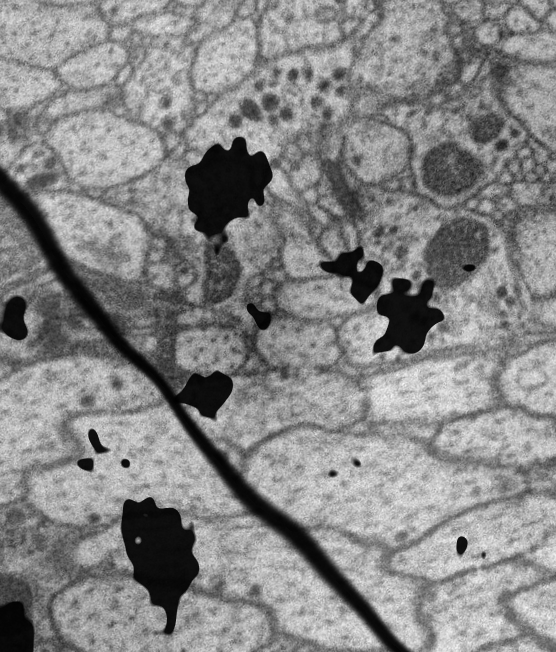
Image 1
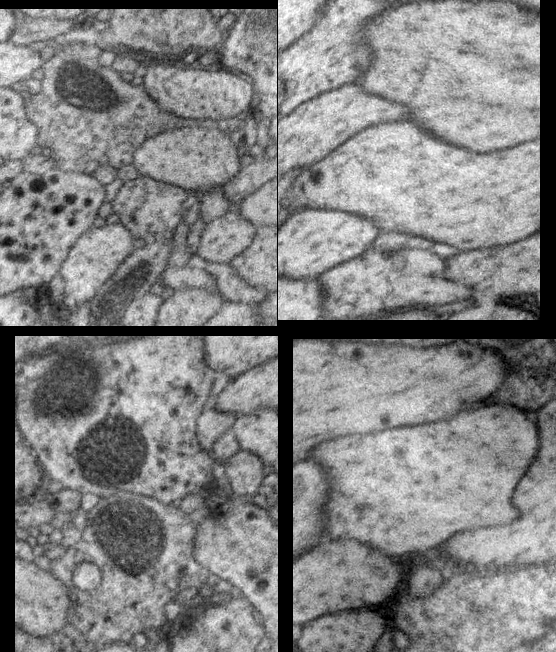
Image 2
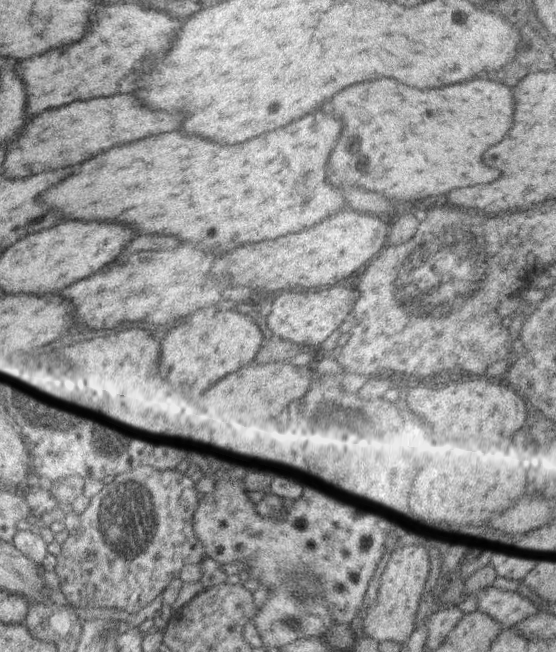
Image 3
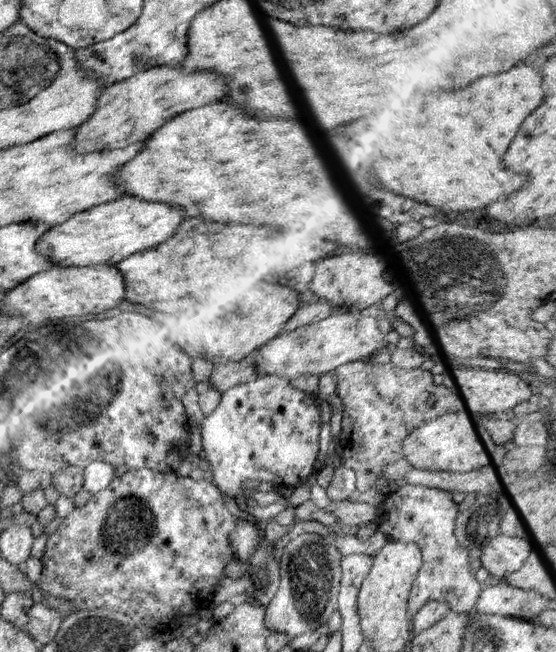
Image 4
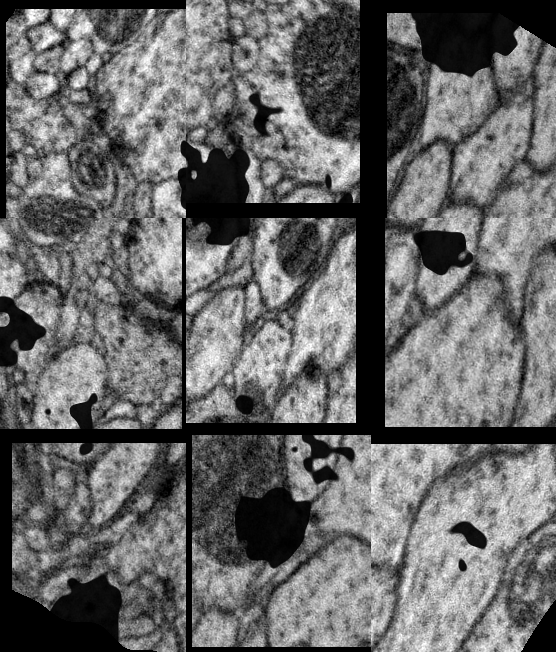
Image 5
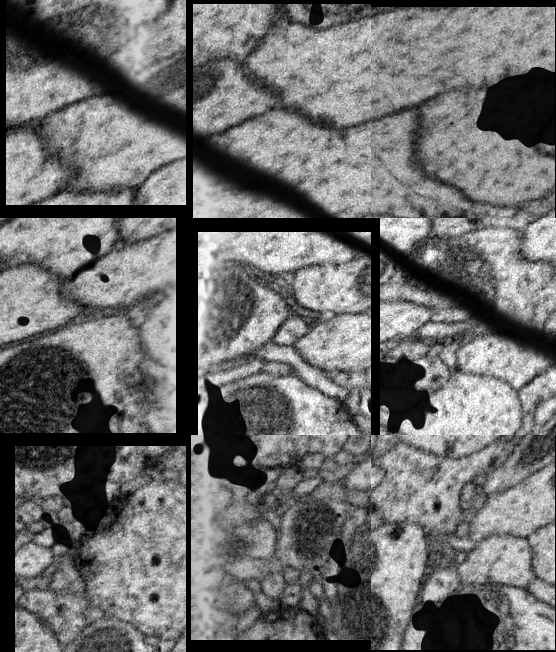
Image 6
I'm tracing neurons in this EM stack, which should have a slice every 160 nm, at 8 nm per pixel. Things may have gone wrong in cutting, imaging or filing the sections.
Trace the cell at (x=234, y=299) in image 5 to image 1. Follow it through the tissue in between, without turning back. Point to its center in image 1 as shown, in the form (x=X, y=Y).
(x=317, y=299)

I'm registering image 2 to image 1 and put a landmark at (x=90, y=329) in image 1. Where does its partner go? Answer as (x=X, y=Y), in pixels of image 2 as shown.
(x=498, y=605)

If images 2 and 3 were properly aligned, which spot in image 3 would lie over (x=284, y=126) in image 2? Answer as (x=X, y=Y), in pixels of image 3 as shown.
(x=3, y=144)

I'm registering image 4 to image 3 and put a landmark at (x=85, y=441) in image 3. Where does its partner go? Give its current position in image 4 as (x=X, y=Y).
(x=94, y=434)

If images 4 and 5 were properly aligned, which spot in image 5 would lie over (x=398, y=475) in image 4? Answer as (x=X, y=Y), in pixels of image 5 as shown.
(x=72, y=330)

